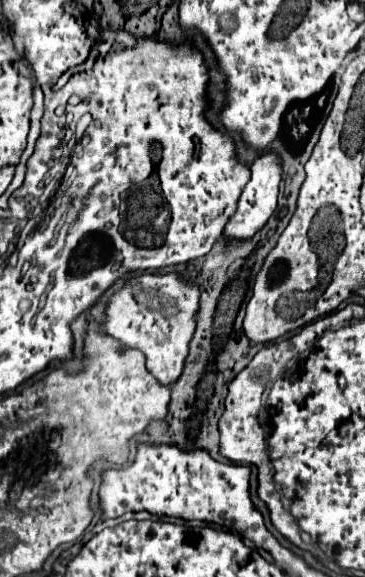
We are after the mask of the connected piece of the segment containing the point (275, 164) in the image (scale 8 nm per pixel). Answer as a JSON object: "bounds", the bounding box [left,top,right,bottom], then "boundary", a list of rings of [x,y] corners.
{"bounds":[224,152,282,240],"boundary":[[[264,152],[252,162],[252,178],[246,184],[246,188],[242,190],[242,196],[238,200],[238,208],[236,208],[234,216],[230,218],[226,230],[224,230],[224,234],[228,238],[246,240],[246,238],[254,236],[268,222],[268,218],[276,210],[280,180],[282,180],[282,160],[280,160],[280,156],[276,152]]]}

